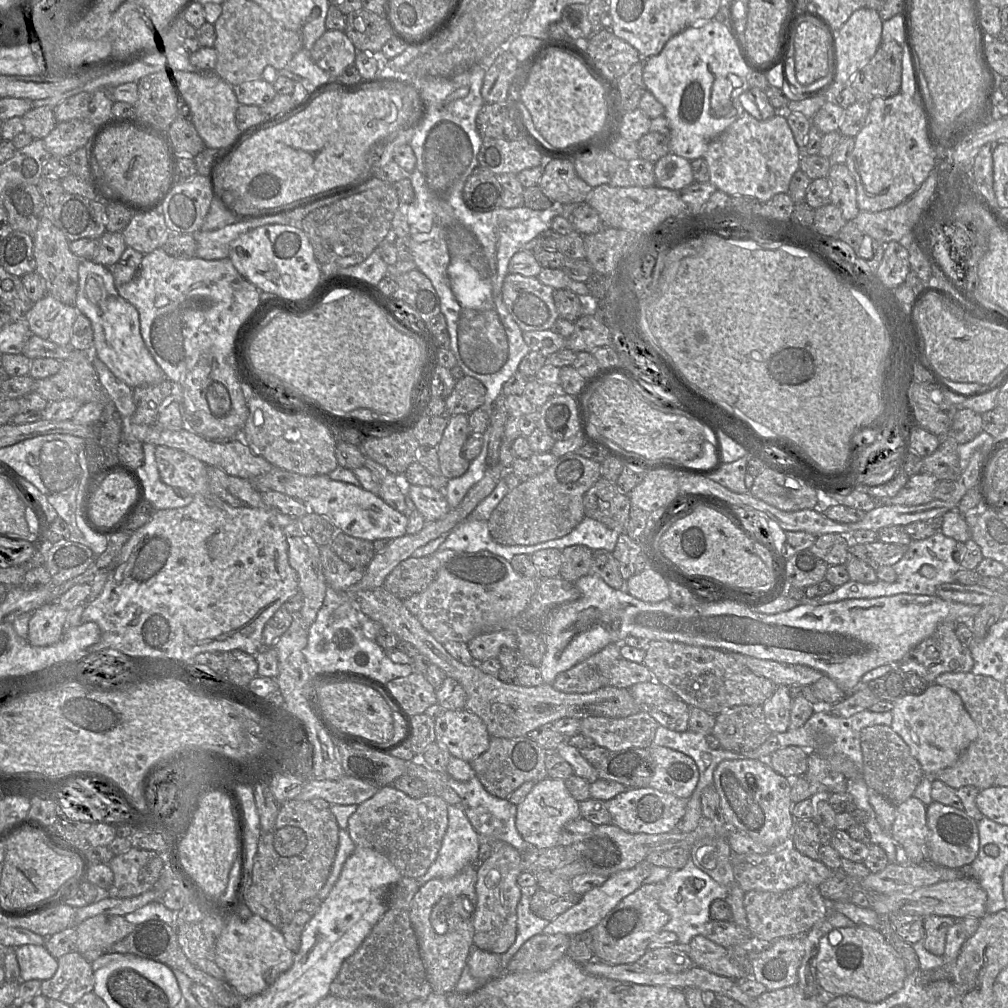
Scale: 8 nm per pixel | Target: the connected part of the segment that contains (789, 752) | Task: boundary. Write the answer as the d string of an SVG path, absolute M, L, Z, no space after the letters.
M786 746L772 752L766 762L778 774L794 779L805 774L808 753L800 746Z

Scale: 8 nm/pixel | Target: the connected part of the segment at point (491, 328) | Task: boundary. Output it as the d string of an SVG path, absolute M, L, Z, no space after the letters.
M473 66L464 73L454 77L429 77L428 75L412 76L418 79L417 84L421 89L422 96L428 104L428 114L423 124L418 129L414 130L413 136L409 142L416 157L415 168L410 173L410 181L415 192L415 199L406 207L406 219L409 224L410 234L407 238L400 239L402 239L403 243L410 249L417 269L426 275L432 282L440 299L441 313L445 316L447 321L447 332L450 335L450 350L453 352L457 365L463 370L465 376L474 377L481 381L485 386L485 401L483 406L479 408L487 409L489 410L489 413L491 413L491 409L496 400L502 394L504 384L518 372L521 361L530 351L524 341L523 331L507 311L502 298L502 286L505 277L508 275L509 261L516 252L523 249L526 243L537 238L539 234L550 228L553 218L557 215L561 215L561 205L565 204L552 203L552 206L545 210L533 210L524 205L516 208L499 207L489 212L475 212L469 209L465 204L463 200L463 187L472 170L478 166L477 155L482 144L482 137L476 126L476 117L484 105L481 88L485 74L486 70L483 67Z

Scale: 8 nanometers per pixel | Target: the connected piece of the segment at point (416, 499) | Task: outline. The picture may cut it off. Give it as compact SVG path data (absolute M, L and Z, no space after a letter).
M405 485L405 488L425 523L444 517L450 510L444 491L431 486Z

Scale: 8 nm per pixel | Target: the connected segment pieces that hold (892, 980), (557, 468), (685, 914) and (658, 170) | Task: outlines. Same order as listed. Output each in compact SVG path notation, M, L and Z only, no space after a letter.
M855 925L836 930L841 933L841 941L831 945L829 933L822 936L816 956L817 981L827 996L847 995L869 1003L877 1003L902 988L907 976L905 964L878 929L867 925Z
M569 453L541 474L509 490L487 520L493 540L508 546L534 545L569 534L585 517L584 496L602 477L601 464Z
M691 857L683 868L672 870L663 883L659 906L669 915L669 921L663 930L676 933L680 945L688 945L694 937L703 934L703 926L712 920L711 903L716 899L726 899L729 894L726 886L719 884L707 873L696 868Z
M668 153L654 163L655 185L680 191L694 182L690 161Z

